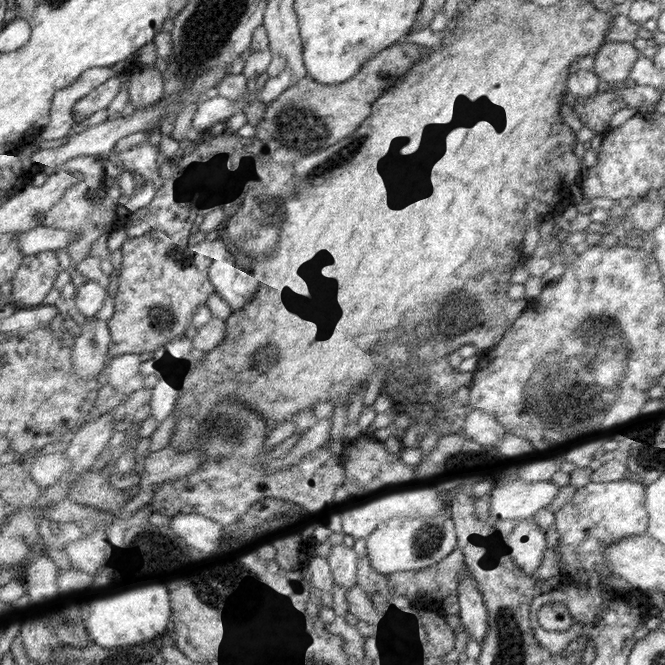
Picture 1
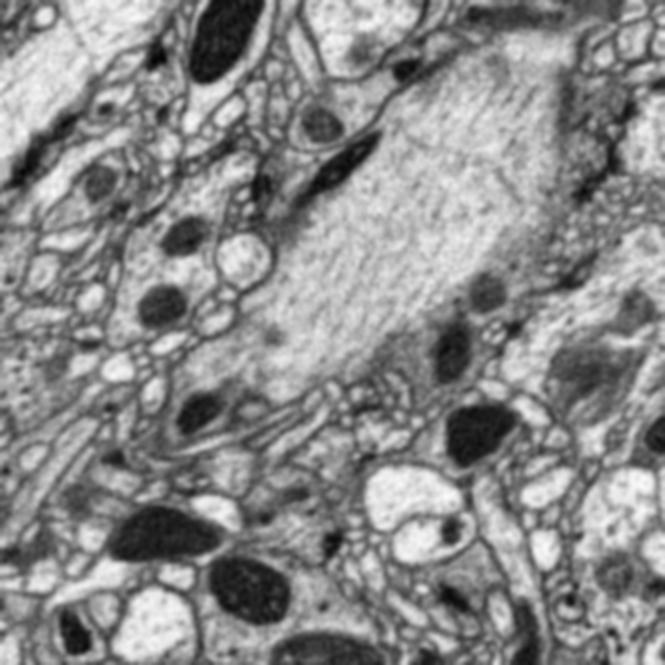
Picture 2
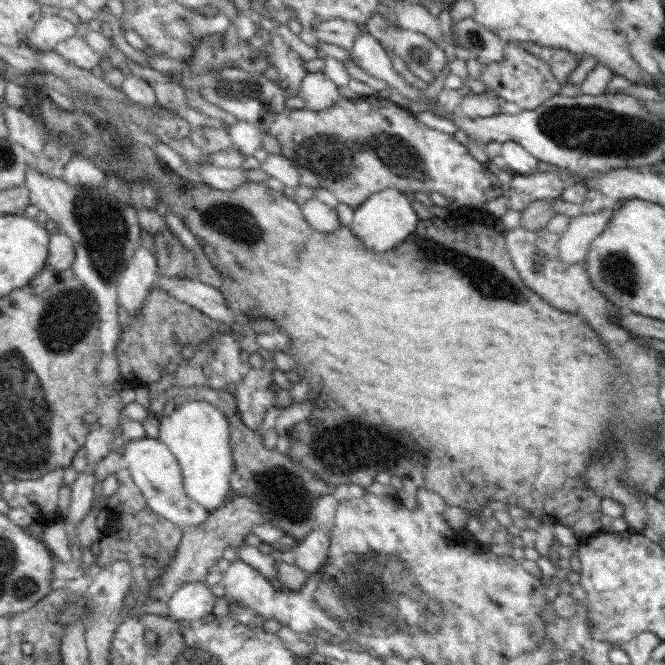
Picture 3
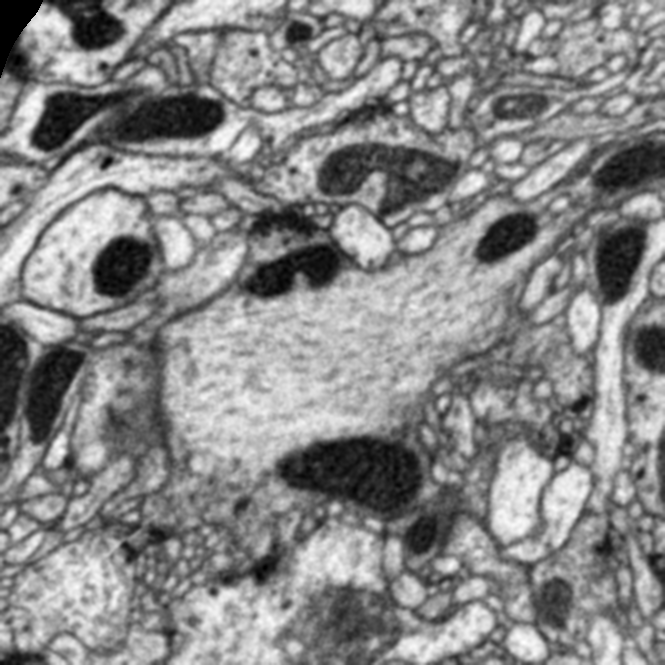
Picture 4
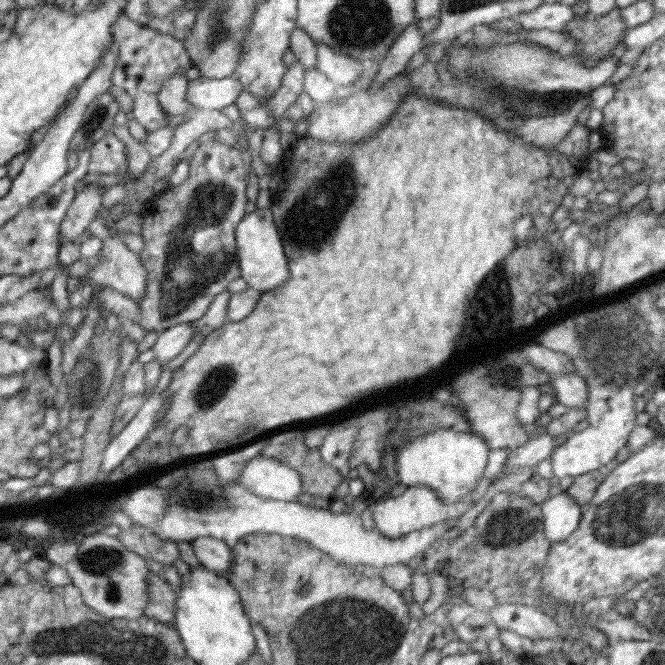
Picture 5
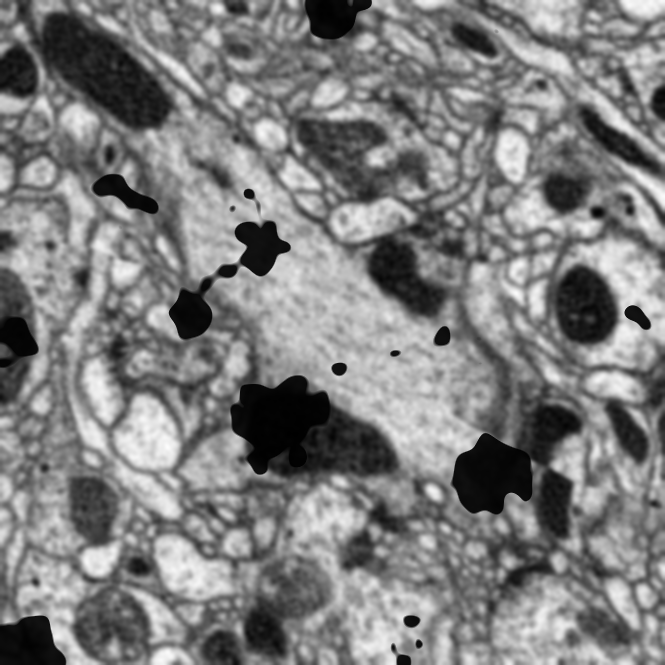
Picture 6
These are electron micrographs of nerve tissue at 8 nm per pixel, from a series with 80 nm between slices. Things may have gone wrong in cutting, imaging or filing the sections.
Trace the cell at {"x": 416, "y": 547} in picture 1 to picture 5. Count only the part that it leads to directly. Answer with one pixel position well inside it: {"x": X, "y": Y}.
{"x": 415, "y": 509}

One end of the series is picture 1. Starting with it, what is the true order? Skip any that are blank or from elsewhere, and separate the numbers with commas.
1, 2, 3, 4, 5, 6

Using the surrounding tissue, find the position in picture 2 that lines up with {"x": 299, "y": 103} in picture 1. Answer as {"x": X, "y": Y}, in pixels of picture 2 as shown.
{"x": 318, "y": 97}

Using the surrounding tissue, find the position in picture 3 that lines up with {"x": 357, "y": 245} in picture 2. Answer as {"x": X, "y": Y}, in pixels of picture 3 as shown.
{"x": 433, "y": 324}

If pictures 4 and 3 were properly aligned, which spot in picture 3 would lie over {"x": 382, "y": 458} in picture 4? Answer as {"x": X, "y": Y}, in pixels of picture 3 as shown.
{"x": 338, "y": 432}

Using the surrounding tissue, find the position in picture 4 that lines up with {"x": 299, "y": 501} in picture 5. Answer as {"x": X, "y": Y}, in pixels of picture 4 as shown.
{"x": 594, "y": 362}

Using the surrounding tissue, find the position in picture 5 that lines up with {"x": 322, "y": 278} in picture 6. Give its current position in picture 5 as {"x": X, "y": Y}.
{"x": 322, "y": 306}

